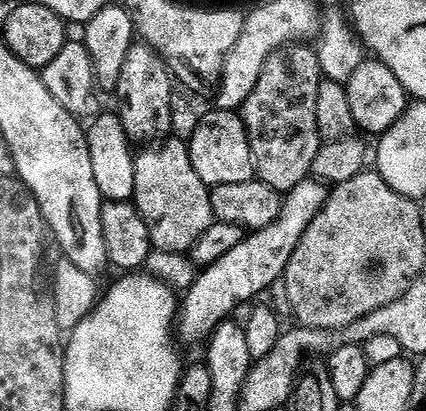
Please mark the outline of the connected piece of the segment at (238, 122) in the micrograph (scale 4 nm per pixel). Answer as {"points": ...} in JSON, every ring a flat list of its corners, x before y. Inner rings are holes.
{"points":[[215,107,209,109,208,114,204,113,199,118,191,137,187,138,190,163,194,163,194,171,198,171,198,179,202,179,202,183,210,187,253,180,256,176,256,168,243,116,230,109]]}

